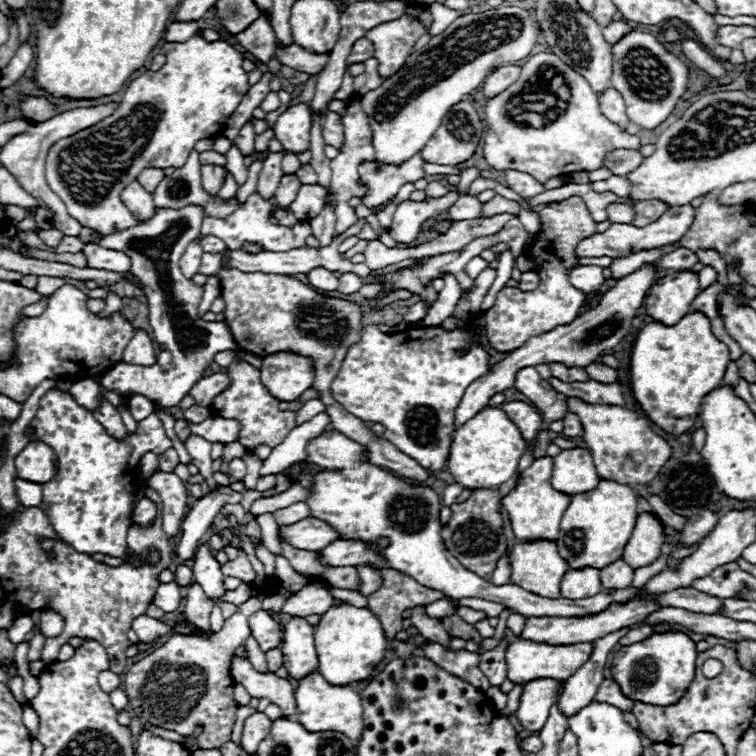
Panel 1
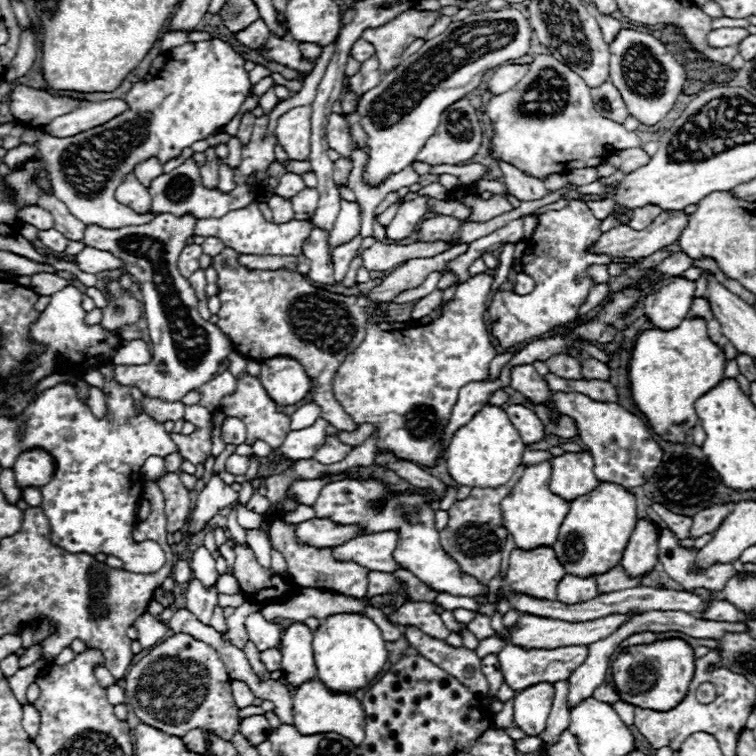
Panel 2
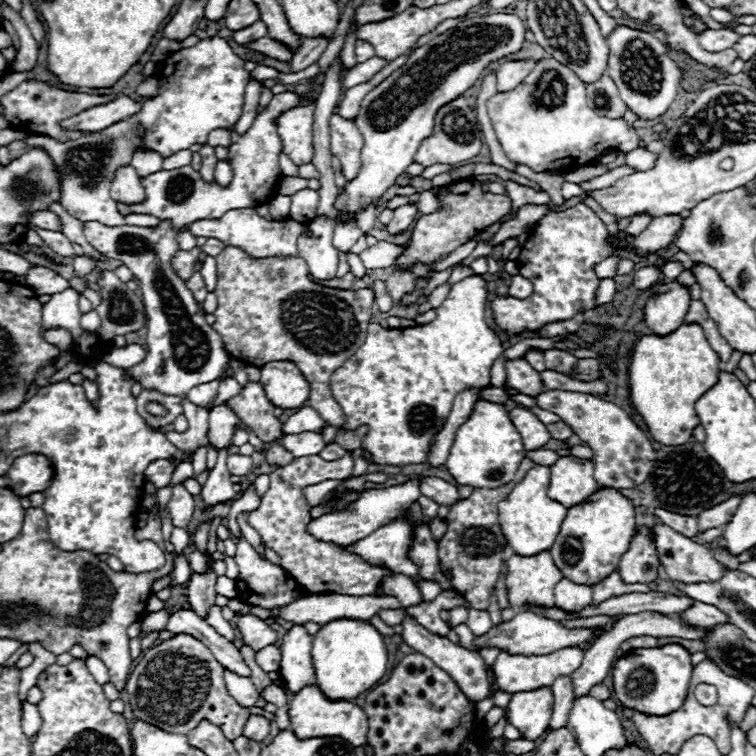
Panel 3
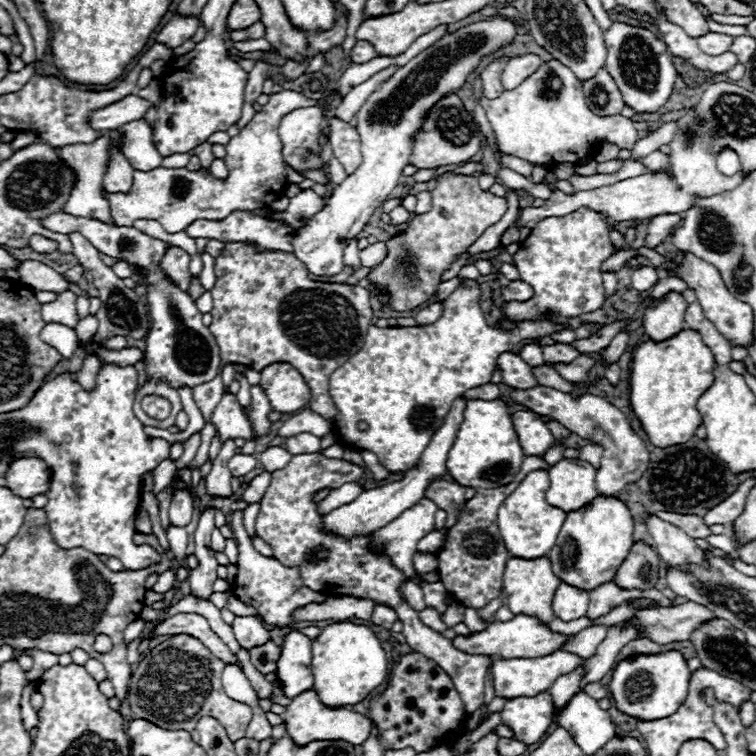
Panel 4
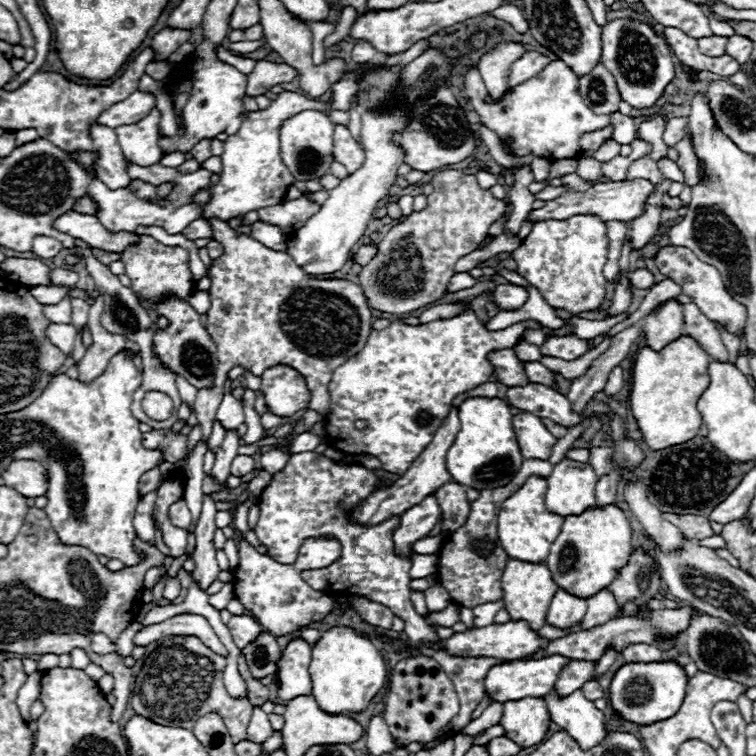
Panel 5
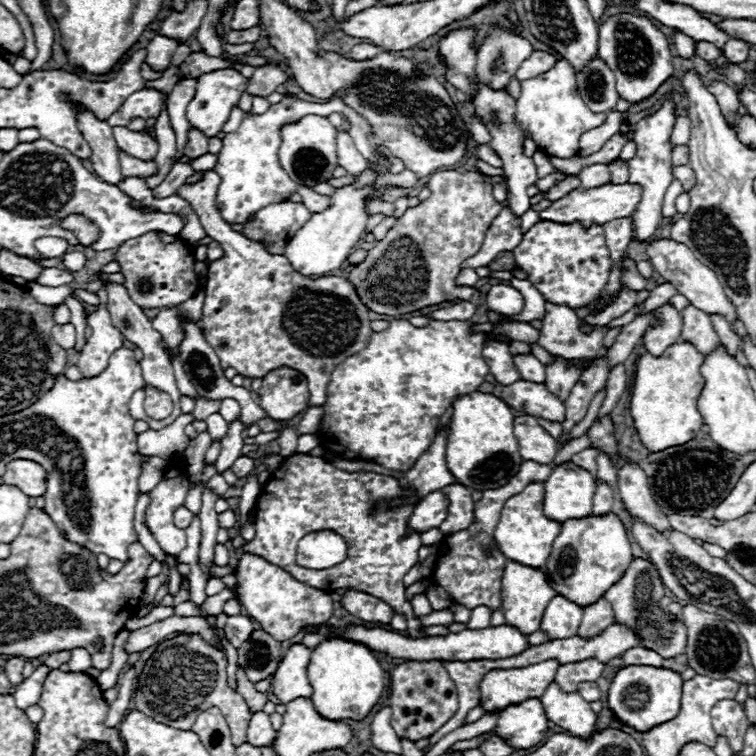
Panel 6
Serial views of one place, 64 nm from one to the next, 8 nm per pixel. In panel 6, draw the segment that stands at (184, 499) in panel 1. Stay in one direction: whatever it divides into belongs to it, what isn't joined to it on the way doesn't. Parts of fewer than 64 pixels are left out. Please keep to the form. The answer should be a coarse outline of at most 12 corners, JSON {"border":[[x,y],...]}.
{"border":[[186,506],[174,510],[174,524],[188,528],[194,514]]}

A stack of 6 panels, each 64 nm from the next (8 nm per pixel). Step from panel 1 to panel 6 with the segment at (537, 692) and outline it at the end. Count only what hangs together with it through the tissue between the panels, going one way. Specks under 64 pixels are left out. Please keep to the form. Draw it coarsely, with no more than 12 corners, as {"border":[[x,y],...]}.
{"border":[[538,698],[506,706],[496,732],[516,750],[540,744],[548,716]]}

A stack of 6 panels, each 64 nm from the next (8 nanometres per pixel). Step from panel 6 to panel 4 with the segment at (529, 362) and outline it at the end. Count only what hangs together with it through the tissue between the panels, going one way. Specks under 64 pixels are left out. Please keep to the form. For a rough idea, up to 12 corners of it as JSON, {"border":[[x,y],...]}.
{"border":[[532,368],[542,386],[572,392],[574,384],[554,368]]}

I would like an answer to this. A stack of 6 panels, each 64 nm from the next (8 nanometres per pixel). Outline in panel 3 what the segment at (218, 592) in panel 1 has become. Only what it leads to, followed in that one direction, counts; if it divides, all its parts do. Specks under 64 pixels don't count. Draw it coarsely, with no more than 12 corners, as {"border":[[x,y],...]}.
{"border":[[192,552],[188,556],[190,568],[196,574],[210,570],[208,554]]}

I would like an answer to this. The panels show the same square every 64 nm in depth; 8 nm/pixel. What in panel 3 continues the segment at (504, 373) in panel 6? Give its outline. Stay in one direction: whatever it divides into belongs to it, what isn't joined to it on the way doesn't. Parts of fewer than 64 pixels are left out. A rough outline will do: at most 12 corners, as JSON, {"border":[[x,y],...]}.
{"border":[[522,358],[506,362],[506,386],[526,396],[544,392],[540,374]]}

